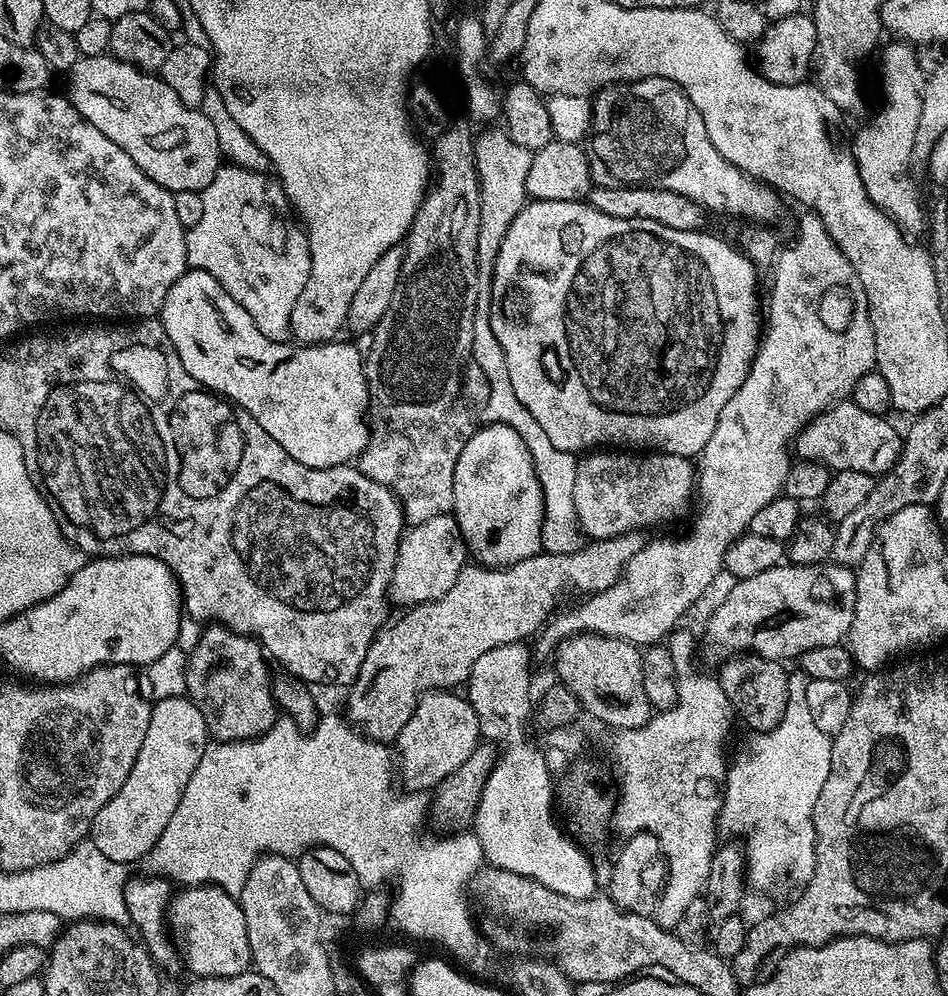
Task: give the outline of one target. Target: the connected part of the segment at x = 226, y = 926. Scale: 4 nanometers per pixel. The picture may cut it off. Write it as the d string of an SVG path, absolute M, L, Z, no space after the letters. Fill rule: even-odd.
M216 888L216 894L212 898L212 914L200 914L200 926L194 928L190 934L190 948L182 949L182 960L188 963L188 968L193 977L202 976L238 976L249 971L253 967L252 951L250 950L250 938L246 934L246 920L240 909L239 899Z

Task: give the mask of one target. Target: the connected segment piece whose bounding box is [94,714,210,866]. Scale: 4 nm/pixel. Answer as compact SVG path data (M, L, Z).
M199 714L191 715L152 716L126 782L96 815L94 843L112 862L130 866L147 857L178 808L190 775L194 774L210 742L205 719Z

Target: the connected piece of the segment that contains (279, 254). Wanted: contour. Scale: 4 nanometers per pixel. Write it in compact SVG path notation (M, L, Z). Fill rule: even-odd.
M220 167L210 186L203 190L202 218L196 226L187 229L186 246L191 267L210 273L222 290L226 290L226 294L230 294L230 298L234 298L234 302L254 318L254 326L258 326L266 338L287 341L292 330L290 314L294 302L298 302L311 276L312 245L307 231L294 219L294 209L279 179L267 180L263 174L263 171L251 167Z

